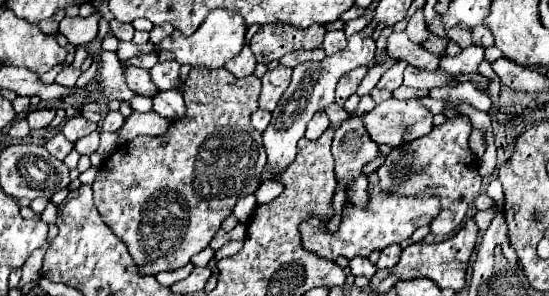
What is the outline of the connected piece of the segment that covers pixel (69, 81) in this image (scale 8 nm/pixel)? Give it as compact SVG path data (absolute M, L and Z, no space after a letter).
M66 67L58 77L56 77L56 83L60 83L60 85L66 85L66 87L74 87L76 85L76 79L78 79L78 75L80 75L80 69L76 69L76 67Z

